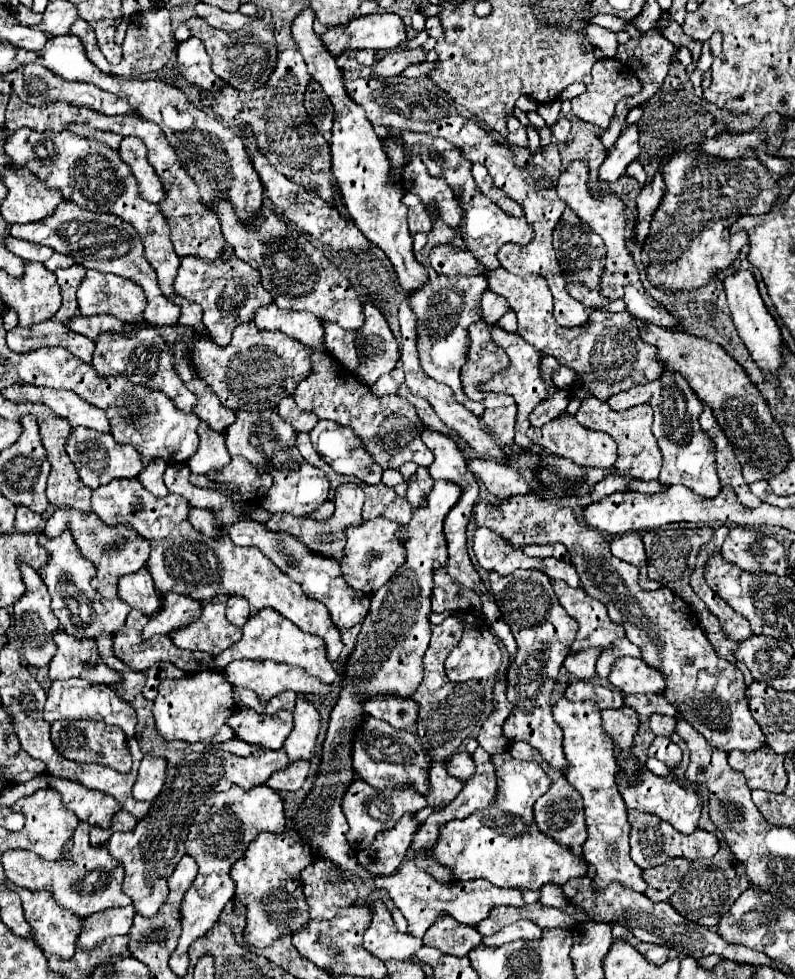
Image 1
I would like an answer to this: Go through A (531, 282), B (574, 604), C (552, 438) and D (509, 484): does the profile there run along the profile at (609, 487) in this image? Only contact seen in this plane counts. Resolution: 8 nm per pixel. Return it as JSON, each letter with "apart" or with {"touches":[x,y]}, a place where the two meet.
{"A":{"touches":[597,397]},"B":"apart","C":{"touches":[601,431]},"D":"apart"}

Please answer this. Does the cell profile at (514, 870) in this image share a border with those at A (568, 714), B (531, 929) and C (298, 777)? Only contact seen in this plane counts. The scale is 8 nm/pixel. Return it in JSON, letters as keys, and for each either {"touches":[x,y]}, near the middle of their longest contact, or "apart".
{"A":{"touches":[583,859]},"B":"apart","C":"apart"}

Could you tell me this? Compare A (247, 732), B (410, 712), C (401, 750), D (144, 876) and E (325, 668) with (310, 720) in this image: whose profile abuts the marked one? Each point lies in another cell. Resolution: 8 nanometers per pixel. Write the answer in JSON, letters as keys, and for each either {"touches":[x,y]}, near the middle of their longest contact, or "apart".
{"A":{"touches":[290,731]},"B":"apart","C":"apart","D":{"touches":[286,755]},"E":"apart"}

